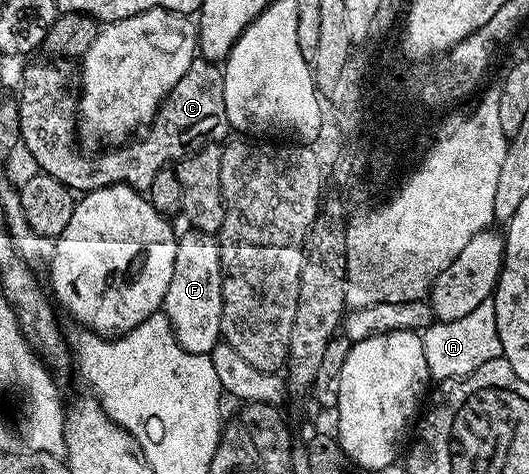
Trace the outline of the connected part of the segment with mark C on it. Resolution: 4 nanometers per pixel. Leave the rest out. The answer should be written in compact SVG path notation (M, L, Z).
M196 57L192 65L188 65L188 73L184 73L184 77L180 77L180 81L176 81L176 85L172 85L170 92L162 98L162 104L145 134L121 145L110 145L87 153L80 146L76 134L80 114L79 80L75 72L73 75L66 68L69 66L61 62L42 62L46 63L30 63L23 69L22 84L16 90L20 143L23 148L26 146L41 174L56 177L56 181L75 193L121 183L139 193L149 192L152 177L156 177L158 171L167 170L179 159L186 159L210 143L225 144L231 134L228 113L224 109L224 70L215 60Z

